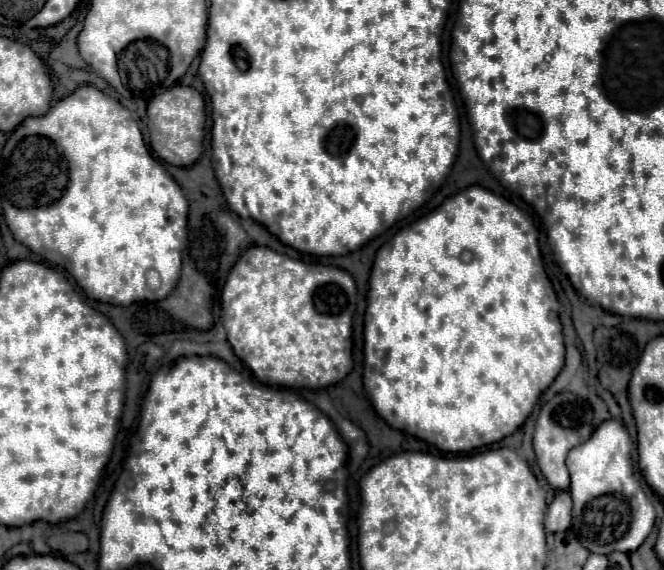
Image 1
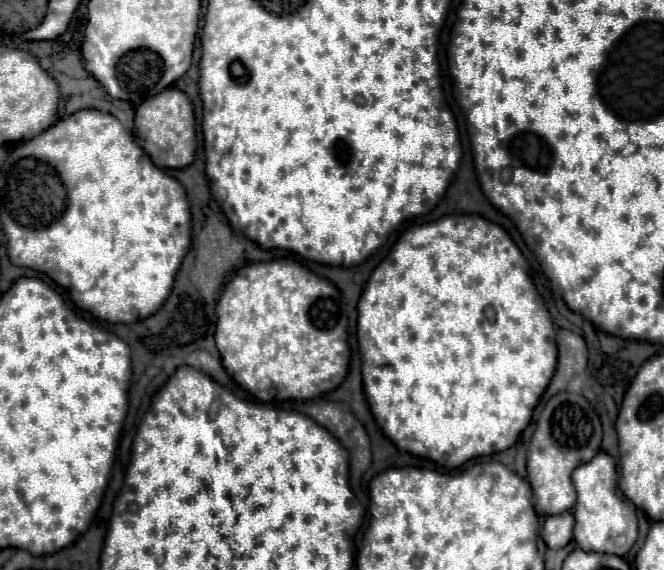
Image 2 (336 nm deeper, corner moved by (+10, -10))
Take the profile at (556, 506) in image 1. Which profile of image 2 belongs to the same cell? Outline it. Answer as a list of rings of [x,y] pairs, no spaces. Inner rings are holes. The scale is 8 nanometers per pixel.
[[[570,511],[550,515],[546,517],[542,527],[542,539],[550,549],[562,549],[572,539],[572,527],[574,527],[574,515]]]

